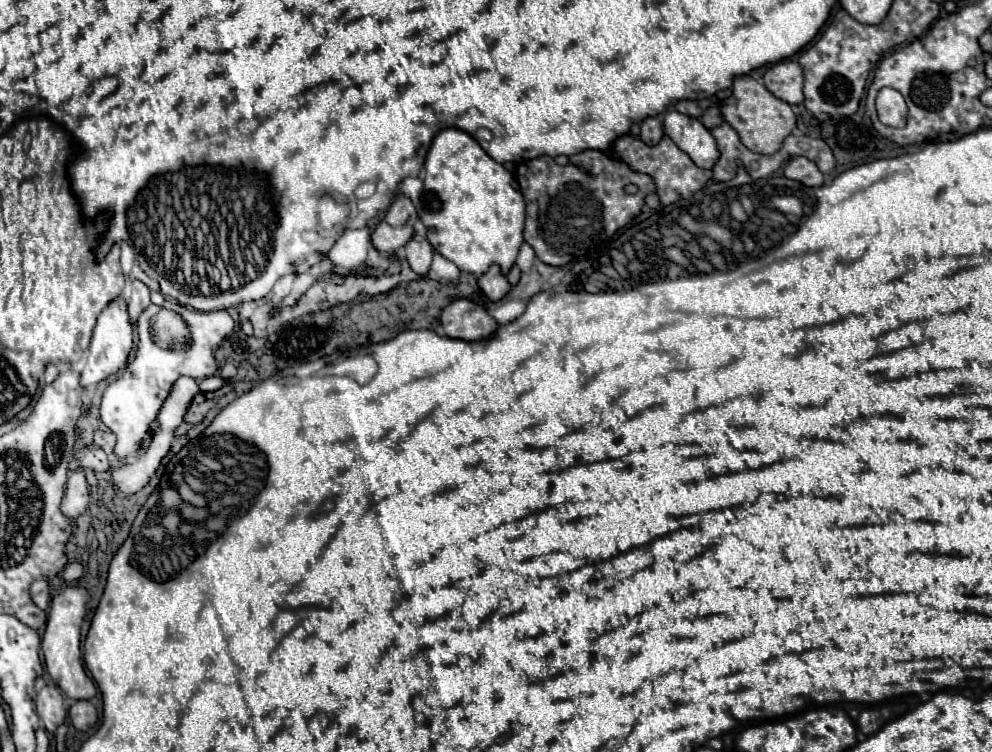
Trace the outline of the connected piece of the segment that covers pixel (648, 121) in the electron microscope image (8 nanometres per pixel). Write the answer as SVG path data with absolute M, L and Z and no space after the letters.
M645 118L645 122L641 122L641 140L647 146L657 146L661 138L663 138L661 118Z

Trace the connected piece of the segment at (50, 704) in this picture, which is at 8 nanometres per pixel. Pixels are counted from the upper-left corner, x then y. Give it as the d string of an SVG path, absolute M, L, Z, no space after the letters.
M43 686L35 696L35 706L47 732L55 732L57 726L65 722L67 708L63 706L63 694L57 686Z

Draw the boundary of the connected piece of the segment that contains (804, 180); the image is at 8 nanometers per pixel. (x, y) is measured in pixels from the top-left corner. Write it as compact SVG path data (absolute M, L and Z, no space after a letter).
M803 156L789 160L789 164L785 166L785 176L801 182L805 186L823 186L821 170L817 168L815 162L811 162L809 158L803 158Z

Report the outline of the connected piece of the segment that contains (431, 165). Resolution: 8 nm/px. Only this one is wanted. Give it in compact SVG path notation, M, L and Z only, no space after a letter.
M457 128L441 130L427 154L425 160L425 190L421 196L419 218L427 228L427 240L431 242L433 250L439 252L443 258L457 264L461 272L469 272L481 276L489 270L491 264L497 264L503 274L511 270L517 260L519 248L523 244L523 224L525 224L525 200L523 194L513 184L515 178L503 164L495 162L487 156L487 152L477 144L473 136Z

